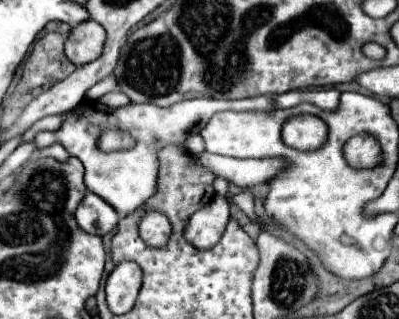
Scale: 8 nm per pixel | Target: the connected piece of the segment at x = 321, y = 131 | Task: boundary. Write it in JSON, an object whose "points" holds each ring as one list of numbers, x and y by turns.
{"points":[[314,115,293,116,283,125,282,140,301,151,317,151,327,141,327,125]]}

